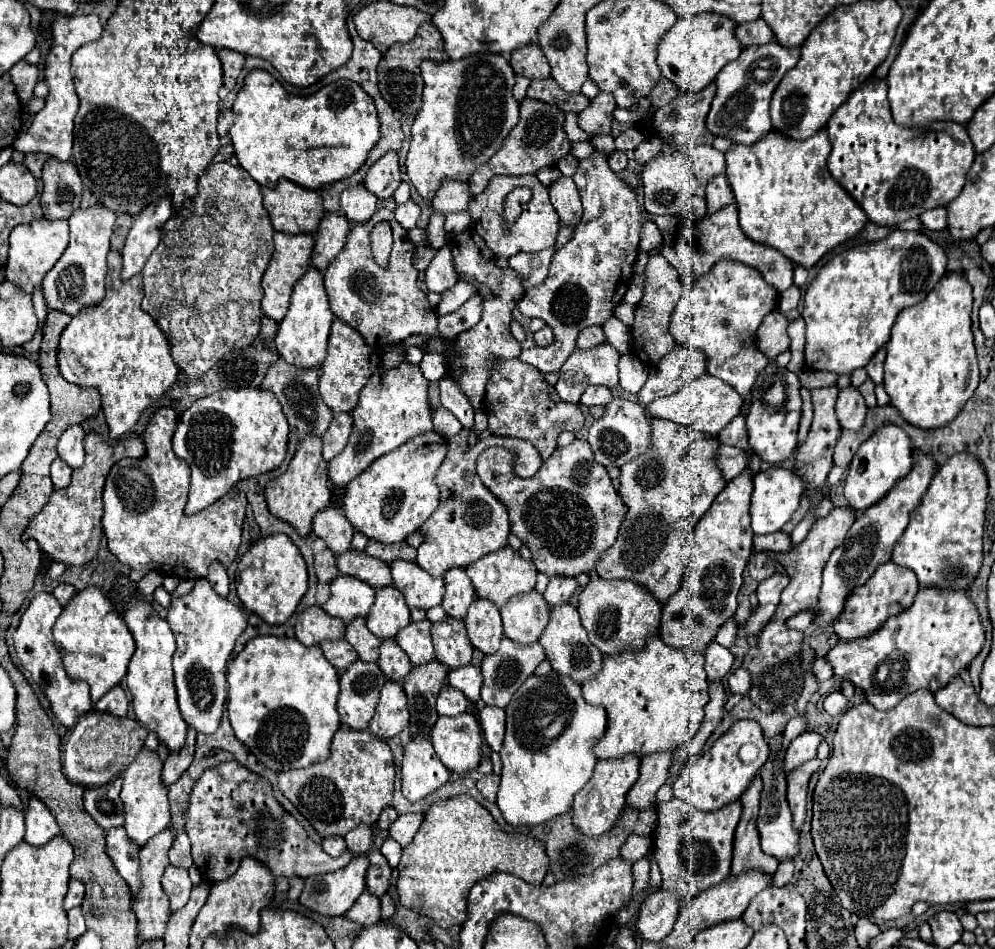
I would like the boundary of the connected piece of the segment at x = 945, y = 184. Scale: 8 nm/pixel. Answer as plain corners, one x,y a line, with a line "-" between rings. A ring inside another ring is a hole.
869,80
863,84
863,88
851,92
847,102
843,102
829,118
827,134
833,146
827,158
831,176
857,200
857,204
867,212
869,220
879,226
901,224
957,198
965,184
965,174
975,158
967,128
957,122
933,122
927,128
903,128
895,124
887,100
885,80

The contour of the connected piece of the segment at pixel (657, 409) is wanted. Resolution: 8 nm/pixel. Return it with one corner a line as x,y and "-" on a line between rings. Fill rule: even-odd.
703,374
703,378
689,382
675,394
671,394
667,398
657,398
655,402
651,402
647,406
647,412
653,418
657,416
657,418
665,418
665,420
683,424
689,430
697,430
705,436
719,436
723,426
727,426
727,422
731,422
731,418
735,418
735,414
739,414
741,408
743,408
743,400
739,398
739,394
735,394
735,390
731,390
731,386
727,386
727,382
723,382
715,376

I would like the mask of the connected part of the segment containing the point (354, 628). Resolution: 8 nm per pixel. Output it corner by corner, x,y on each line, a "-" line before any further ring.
355,618
347,624
345,640
357,650
363,662
377,662
381,640
369,632
369,628
365,626
365,618

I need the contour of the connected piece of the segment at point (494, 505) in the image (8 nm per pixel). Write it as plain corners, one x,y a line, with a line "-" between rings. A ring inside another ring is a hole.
461,430
457,436
449,438
449,454
437,472
437,486
441,490
441,500
437,510
421,526
425,534
423,544
419,546
417,564
431,576
443,576
451,568
467,568
471,562
497,552
507,546
509,536
509,514
507,508
477,480
477,458
487,446
503,446
515,454
513,472
521,478
531,478
543,464
535,446
525,440
509,436
489,436
479,440
475,446
467,446
469,430

